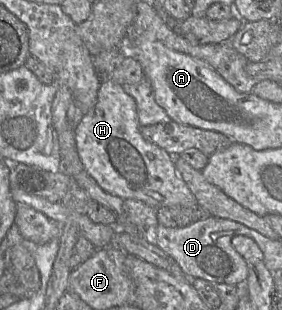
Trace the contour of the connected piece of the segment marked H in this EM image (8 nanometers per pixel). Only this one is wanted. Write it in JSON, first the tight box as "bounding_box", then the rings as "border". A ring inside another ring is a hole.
{"bounding_box":[74,78,198,209],"border":[[[111,78],[101,80],[97,102],[74,128],[74,137],[86,172],[111,195],[123,200],[139,200],[155,209],[198,205],[195,196],[177,173],[173,156],[142,137],[135,100]]]}

